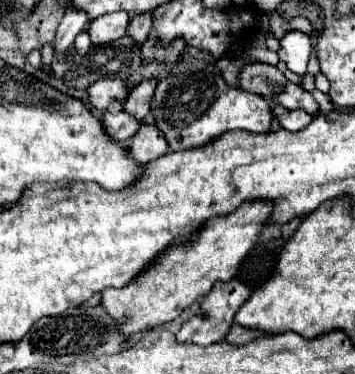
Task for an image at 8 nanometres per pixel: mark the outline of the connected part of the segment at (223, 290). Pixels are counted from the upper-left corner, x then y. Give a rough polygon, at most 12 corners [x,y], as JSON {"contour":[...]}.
{"contour":[[237,278],[213,284],[177,340],[221,342],[251,290]]}

